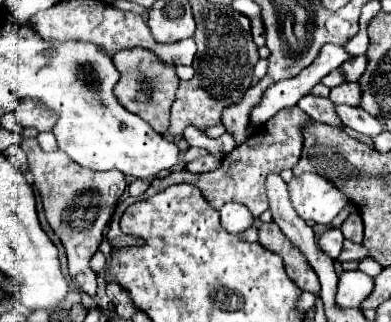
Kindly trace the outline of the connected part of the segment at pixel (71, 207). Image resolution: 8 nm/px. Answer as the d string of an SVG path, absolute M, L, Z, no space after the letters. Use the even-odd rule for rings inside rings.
M23 138L21 148L27 154L29 172L35 178L33 186L41 196L45 218L53 228L53 232L59 236L61 244L65 246L69 258L69 276L81 292L95 298L97 282L95 282L95 272L89 268L89 260L101 244L103 228L109 224L111 214L119 202L119 196L127 188L125 176L119 170L109 170L109 172L87 170L77 162L73 162L61 150L43 152L35 138Z

